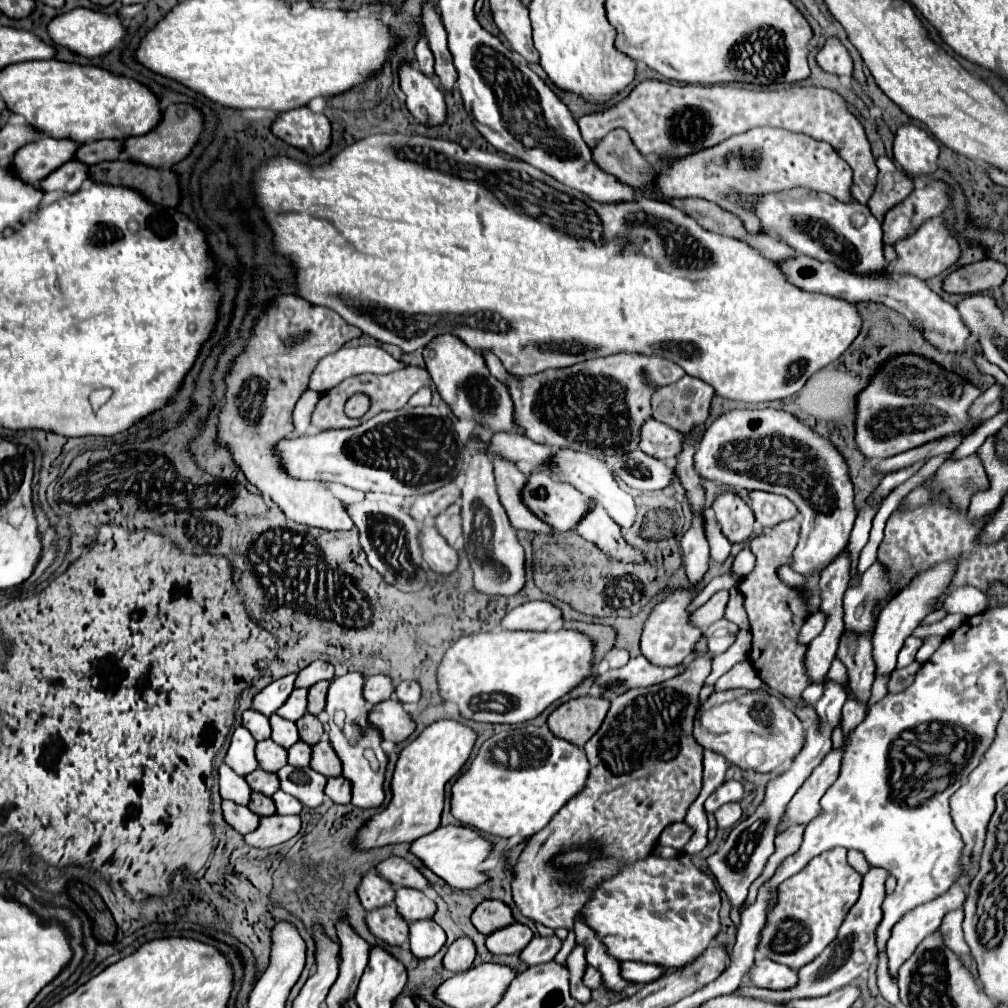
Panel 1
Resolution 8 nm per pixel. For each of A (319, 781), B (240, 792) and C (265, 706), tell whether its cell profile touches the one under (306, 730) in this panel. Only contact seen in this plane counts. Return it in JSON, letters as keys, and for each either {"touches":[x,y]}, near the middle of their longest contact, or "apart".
{"A":"apart","B":"apart","C":"apart"}

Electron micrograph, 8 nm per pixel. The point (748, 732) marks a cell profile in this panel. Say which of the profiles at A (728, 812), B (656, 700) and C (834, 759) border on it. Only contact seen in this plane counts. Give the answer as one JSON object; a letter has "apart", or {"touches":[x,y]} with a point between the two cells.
{"A":"apart","B":{"touches":[693,731]},"C":"apart"}

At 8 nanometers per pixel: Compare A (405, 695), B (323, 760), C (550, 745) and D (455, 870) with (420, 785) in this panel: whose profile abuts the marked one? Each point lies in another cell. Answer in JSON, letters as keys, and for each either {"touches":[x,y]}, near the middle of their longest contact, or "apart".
{"A":"apart","B":"apart","C":{"touches":[464,768]},"D":{"touches":[426,834]}}

